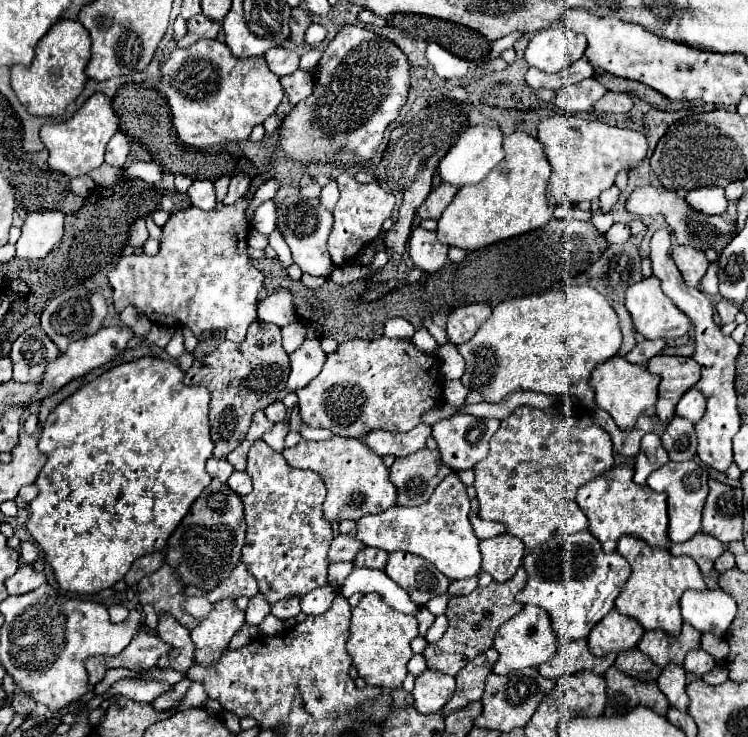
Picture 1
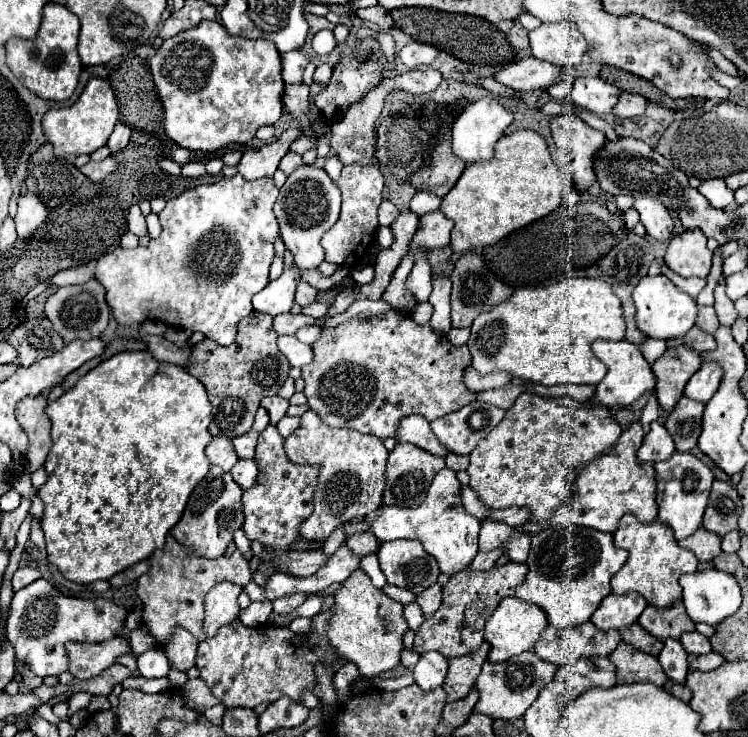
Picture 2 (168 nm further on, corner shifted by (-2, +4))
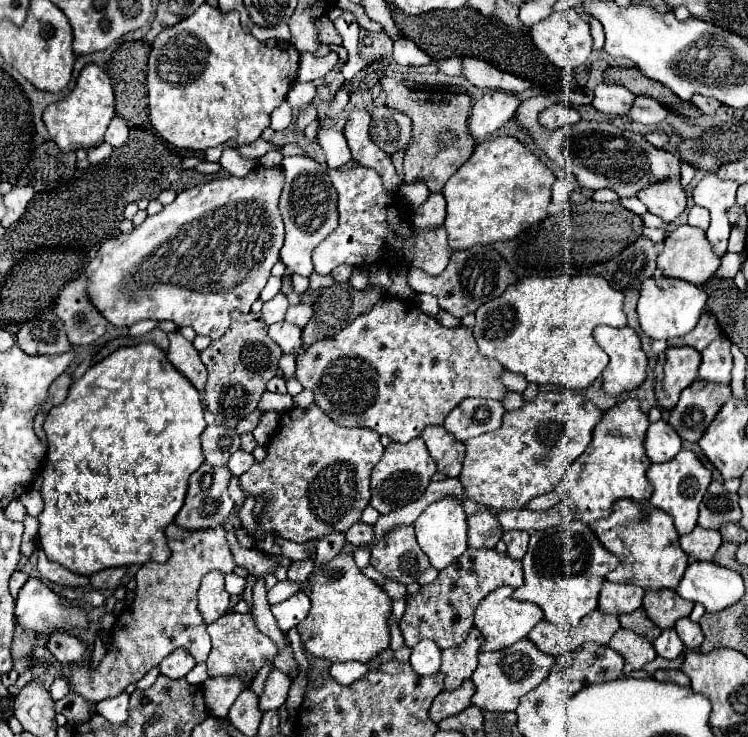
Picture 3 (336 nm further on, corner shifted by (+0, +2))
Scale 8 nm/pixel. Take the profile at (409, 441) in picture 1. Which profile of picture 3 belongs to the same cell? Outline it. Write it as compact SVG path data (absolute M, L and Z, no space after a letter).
M428 425L420 435L434 457L438 471L446 473L448 477L458 477L464 463L464 443L456 441L442 425Z

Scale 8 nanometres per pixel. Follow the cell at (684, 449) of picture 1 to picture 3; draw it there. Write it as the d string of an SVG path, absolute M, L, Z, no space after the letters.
M694 381L680 395L680 401L670 411L668 423L676 429L680 439L696 443L706 427L712 423L714 415L728 399L730 387L706 381Z

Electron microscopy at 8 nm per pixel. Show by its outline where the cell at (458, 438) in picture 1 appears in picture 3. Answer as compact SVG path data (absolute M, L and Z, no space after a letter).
M464 399L446 415L444 427L456 437L456 441L466 443L472 437L498 429L502 425L502 415L504 407L500 401Z

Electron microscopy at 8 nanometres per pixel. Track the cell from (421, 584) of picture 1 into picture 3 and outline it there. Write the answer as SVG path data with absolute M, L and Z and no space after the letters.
M412 525L388 533L388 537L370 551L370 563L382 575L402 585L418 583L418 577L430 567L428 557L414 537Z

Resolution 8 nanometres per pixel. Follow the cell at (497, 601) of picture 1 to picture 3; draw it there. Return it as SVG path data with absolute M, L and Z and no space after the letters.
M468 547L456 563L438 573L434 583L420 587L414 595L408 595L406 615L400 625L406 645L414 647L422 639L432 639L440 649L460 647L474 627L476 605L498 587L510 585L512 589L518 589L524 583L522 577L522 563L510 555L500 555L496 549Z

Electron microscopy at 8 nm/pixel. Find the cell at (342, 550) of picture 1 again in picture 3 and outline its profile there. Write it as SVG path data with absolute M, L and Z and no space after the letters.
M232 531L226 533L226 539L228 539L230 549L234 553L236 565L246 567L250 575L264 579L268 573L274 573L278 569L276 557L272 557L268 553L260 553L258 549L244 549L244 547L240 547L238 541L236 541L236 535Z

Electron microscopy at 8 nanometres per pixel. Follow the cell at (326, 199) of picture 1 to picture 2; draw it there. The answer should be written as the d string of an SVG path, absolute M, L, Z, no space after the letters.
M328 155L326 157L326 165L324 165L324 169L326 169L326 173L330 175L330 179L338 179L338 175L340 175L340 171L342 171L342 161L338 159L338 155Z

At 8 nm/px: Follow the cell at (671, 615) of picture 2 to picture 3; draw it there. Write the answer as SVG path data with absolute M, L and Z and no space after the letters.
M646 591L644 595L644 611L650 621L654 621L660 629L672 629L674 623L682 617L688 617L694 609L692 601L684 601L676 591Z

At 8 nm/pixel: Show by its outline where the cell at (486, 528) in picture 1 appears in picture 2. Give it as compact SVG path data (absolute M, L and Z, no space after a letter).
M510 507L510 509L494 509L490 511L490 515L486 519L494 519L494 521L502 521L510 527L520 527L522 523L526 523L530 519L530 511L524 507Z

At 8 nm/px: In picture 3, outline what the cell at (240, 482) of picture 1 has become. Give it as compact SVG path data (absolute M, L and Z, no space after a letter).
M238 449L238 451L230 457L230 461L228 461L228 469L232 471L232 475L240 477L244 471L248 471L248 469L252 467L252 463L254 463L252 453L248 453L248 451L244 451L244 449Z

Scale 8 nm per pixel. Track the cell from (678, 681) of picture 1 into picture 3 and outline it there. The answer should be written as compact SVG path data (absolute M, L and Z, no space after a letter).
M666 629L660 633L660 637L654 641L654 649L660 657L664 659L676 659L678 655L682 655L684 645L680 641L680 637L676 635L674 629Z

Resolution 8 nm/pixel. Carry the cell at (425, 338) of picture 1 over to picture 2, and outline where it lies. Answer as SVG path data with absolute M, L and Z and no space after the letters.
M424 301L424 303L418 303L416 305L416 309L414 309L414 313L412 313L412 317L414 317L414 321L416 323L428 323L430 321L430 317L432 317L432 305L428 303L428 301Z

